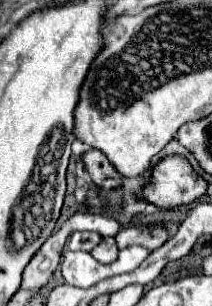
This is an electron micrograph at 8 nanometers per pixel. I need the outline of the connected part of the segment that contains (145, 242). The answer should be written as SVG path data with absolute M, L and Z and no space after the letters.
M124 226L116 234L116 244L118 248L128 248L128 246L142 246L150 252L160 248L168 238L168 230L162 226Z

